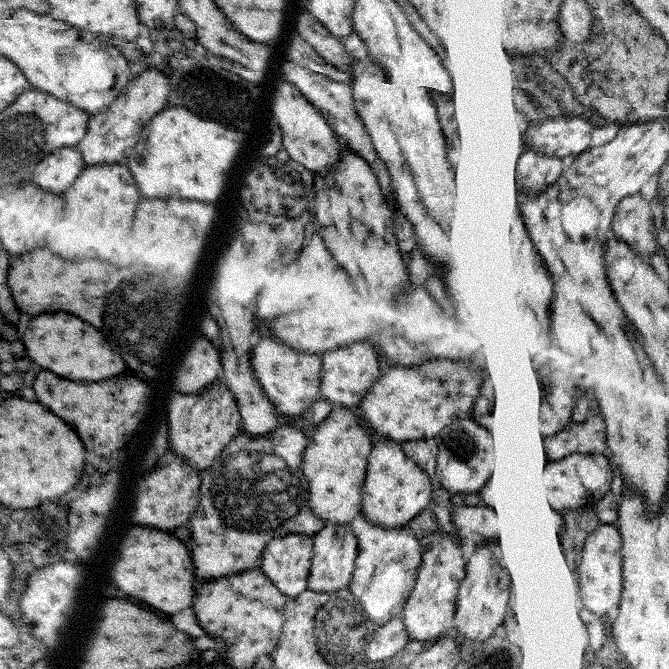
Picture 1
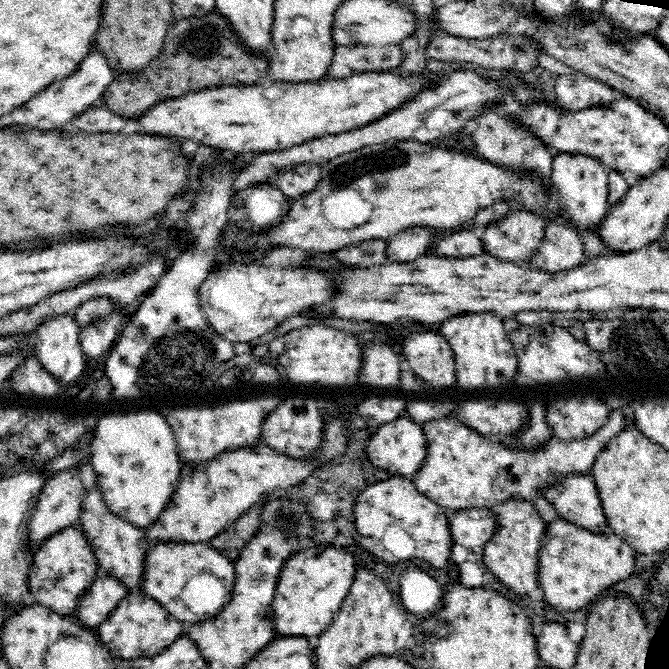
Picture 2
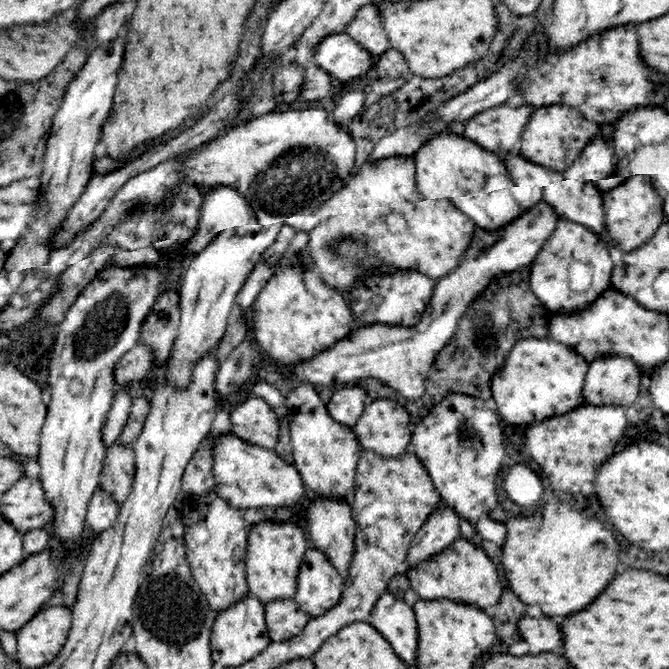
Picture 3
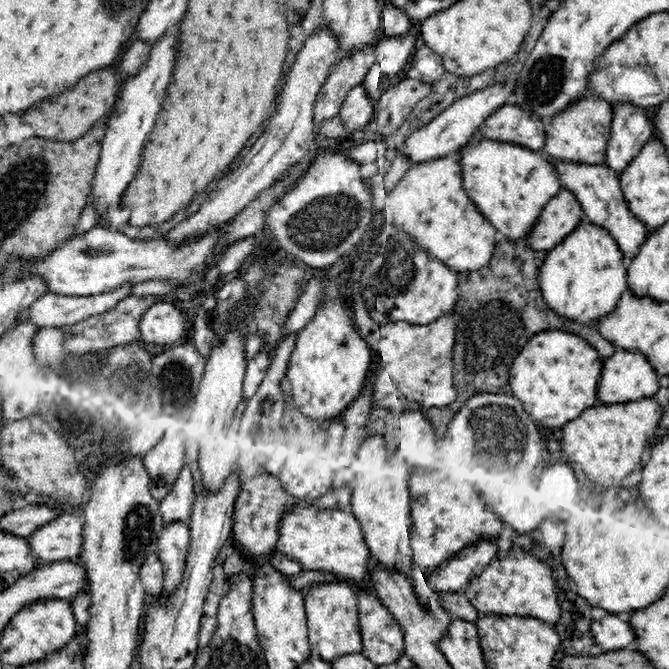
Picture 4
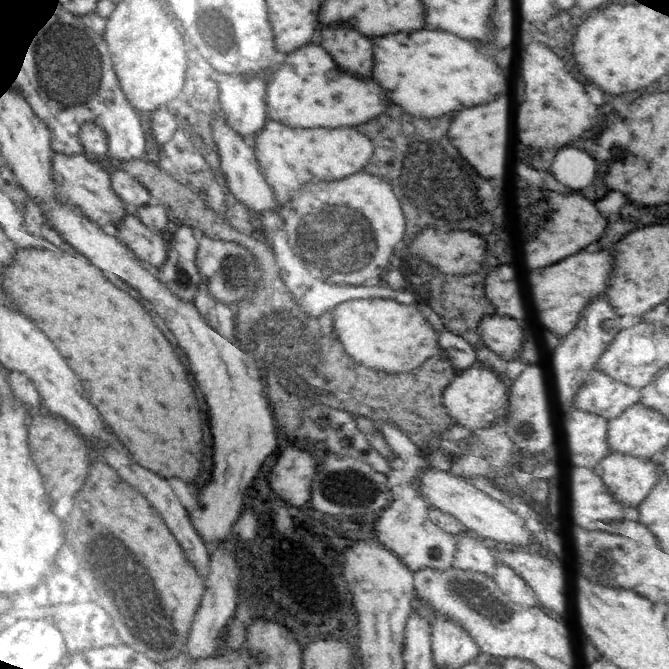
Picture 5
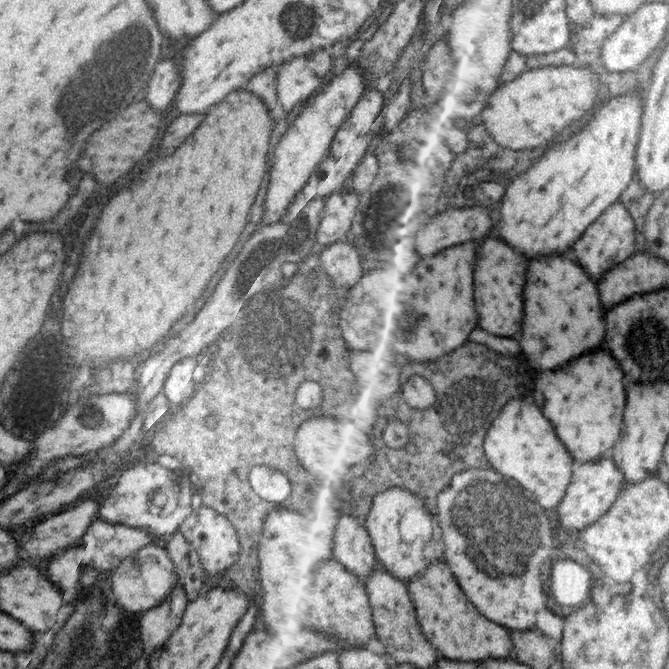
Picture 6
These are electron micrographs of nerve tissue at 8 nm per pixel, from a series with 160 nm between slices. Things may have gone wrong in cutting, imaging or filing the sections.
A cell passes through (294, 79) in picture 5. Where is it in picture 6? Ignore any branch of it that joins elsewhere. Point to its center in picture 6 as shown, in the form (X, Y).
(563, 318)

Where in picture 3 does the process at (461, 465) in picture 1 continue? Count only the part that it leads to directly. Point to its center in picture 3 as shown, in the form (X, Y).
(102, 512)

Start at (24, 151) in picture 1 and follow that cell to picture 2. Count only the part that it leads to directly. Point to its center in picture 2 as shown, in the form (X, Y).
(62, 570)

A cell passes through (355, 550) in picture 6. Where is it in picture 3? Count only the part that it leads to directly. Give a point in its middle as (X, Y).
(348, 403)

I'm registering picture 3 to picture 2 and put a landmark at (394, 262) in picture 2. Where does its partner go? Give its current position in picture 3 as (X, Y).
(171, 347)

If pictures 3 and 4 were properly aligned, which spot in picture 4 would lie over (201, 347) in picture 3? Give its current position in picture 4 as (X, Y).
(226, 394)

